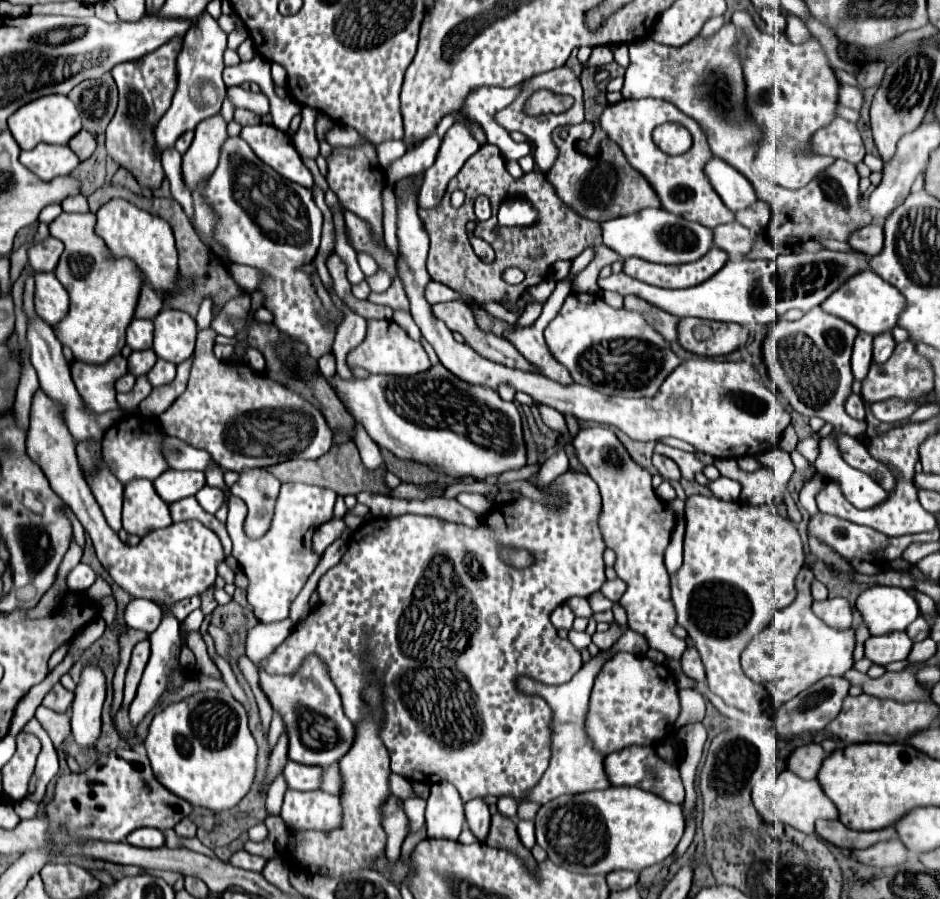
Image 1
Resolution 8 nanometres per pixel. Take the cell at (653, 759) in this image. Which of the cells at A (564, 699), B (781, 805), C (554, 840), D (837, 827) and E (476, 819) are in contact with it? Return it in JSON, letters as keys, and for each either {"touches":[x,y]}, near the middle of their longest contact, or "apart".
{"A":{"touches":[605,772]},"B":"apart","C":{"touches":[647,791]},"D":"apart","E":"apart"}

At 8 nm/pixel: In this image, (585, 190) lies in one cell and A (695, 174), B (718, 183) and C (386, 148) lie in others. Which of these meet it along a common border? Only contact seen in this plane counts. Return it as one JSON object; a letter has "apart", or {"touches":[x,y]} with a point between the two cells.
{"A":{"touches":[636,170]},"B":"apart","C":"apart"}

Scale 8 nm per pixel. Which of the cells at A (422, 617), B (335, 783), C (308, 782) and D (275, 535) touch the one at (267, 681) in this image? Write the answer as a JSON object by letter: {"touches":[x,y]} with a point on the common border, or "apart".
{"A":{"touches":[329,677]},"B":{"touches":[330,763]},"C":{"touches":[305,765]},"D":"apart"}

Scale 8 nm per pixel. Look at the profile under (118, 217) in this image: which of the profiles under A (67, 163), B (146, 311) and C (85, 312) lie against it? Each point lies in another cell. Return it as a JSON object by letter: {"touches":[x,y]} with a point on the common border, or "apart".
{"A":"apart","B":{"touches":[153,290]},"C":{"touches":[109,250]}}

